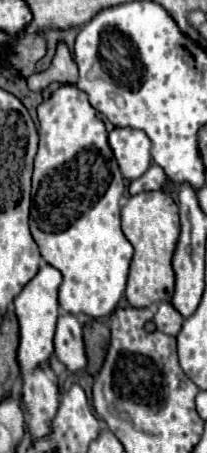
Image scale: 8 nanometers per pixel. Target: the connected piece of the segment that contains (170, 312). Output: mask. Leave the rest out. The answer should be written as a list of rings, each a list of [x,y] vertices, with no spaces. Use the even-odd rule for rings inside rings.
[[[161,302],[157,306],[153,322],[159,332],[169,334],[169,336],[177,336],[177,332],[181,330],[181,324],[183,324],[183,316],[169,302]]]

